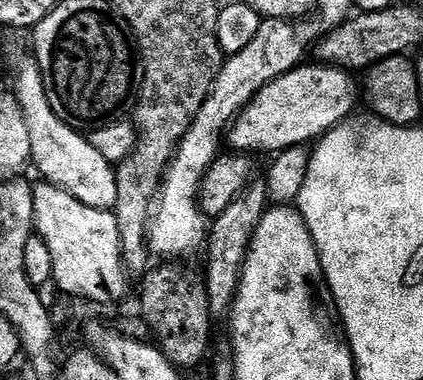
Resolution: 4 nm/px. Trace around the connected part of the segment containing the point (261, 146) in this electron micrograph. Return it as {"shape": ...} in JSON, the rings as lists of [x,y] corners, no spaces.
{"shape":[[[324,63],[309,64],[284,73],[253,97],[228,132],[227,139],[231,141],[232,150],[280,153],[304,146],[325,136],[334,126],[354,114],[352,111],[359,95],[354,79],[356,76],[340,67]]]}

